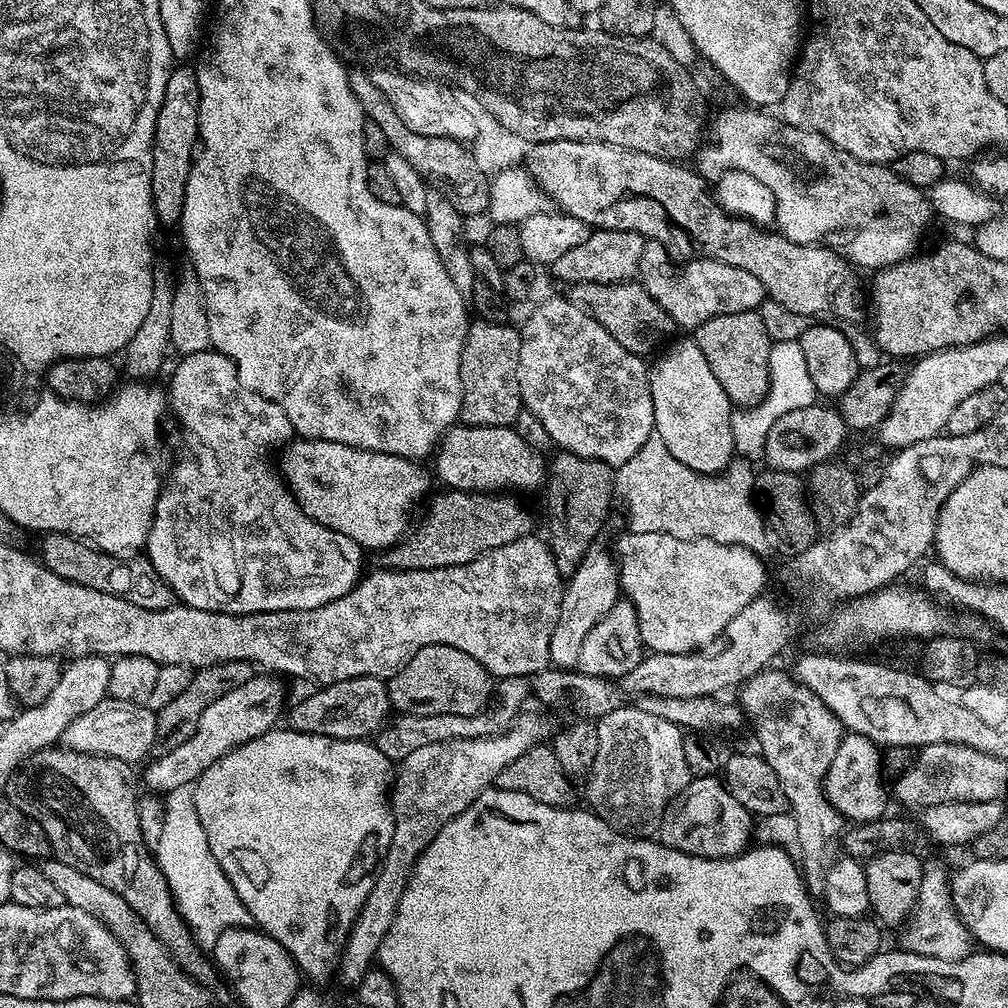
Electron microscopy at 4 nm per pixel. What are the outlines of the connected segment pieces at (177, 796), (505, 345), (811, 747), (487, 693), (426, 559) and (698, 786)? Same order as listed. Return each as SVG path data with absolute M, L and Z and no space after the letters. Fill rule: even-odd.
M187 784L178 786L178 790L170 790L163 797L165 818L154 855L156 865L162 870L170 886L176 909L188 923L188 928L196 939L196 945L201 950L211 950L220 935L228 928L249 927L252 924L252 915L250 910L246 910L242 898L238 898L238 890L234 890L222 866L218 866L214 850L210 850L206 830L202 830L202 818L198 818L198 806L194 802L195 793L196 785Z
M473 319L462 346L462 406L458 417L461 425L477 428L494 426L510 428L522 410L518 386L518 358L522 350L520 328L511 323L499 324Z
M769 666L765 668L764 671L754 674L740 685L738 689L738 695L740 695L740 697L738 697L738 703L746 717L747 723L749 725L753 724L753 726L756 727L756 740L760 743L760 748L758 748L759 755L764 757L764 761L767 762L767 764L774 770L774 774L778 774L778 782L782 782L782 790L786 794L789 809L792 816L796 819L796 825L798 826L798 842L800 843L800 854L798 860L802 865L804 882L808 885L809 893L811 893L813 897L820 898L824 895L824 879L826 878L826 874L830 870L832 863L838 859L838 853L841 851L842 836L840 831L846 824L843 815L836 812L832 803L824 797L824 779L830 770L830 762L834 762L834 754L838 754L840 742L846 735L846 729L844 725L840 723L840 719L838 719L837 716L833 714L833 712L831 712L831 710L829 710L829 708L822 702L822 698L818 698L818 694L814 694L804 684L801 684L793 679L791 675L788 676L783 676L783 674L776 669L776 666Z
M441 644L422 646L422 650L418 650L418 654L414 654L414 658L410 658L410 662L402 666L402 670L392 673L387 685L388 697L393 709L406 716L429 716L430 714L473 716L474 713L481 712L494 695L494 677L486 670L486 666L482 666L482 662L470 658L470 654L462 654L462 650L454 650L454 646Z
M440 490L427 501L428 509L424 512L424 521L411 534L405 535L399 544L392 545L383 553L385 568L445 568L458 566L478 558L483 552L493 552L498 546L506 546L506 542L514 542L518 538L533 535L532 516L524 504L519 504L512 494L495 492L457 492Z
M698 776L690 781L682 795L668 803L660 820L658 840L667 848L676 848L691 856L721 860L737 856L753 843L754 817L738 798L734 798L734 794L730 794L723 779Z

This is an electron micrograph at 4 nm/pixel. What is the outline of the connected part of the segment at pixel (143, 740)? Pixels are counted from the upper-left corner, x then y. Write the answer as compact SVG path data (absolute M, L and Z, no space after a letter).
M106 698L102 702L98 702L98 706L94 706L94 710L86 710L86 714L82 714L82 718L74 718L74 722L70 722L70 726L66 726L62 744L63 747L75 752L109 756L133 766L139 765L139 760L151 748L157 747L156 712L147 704Z

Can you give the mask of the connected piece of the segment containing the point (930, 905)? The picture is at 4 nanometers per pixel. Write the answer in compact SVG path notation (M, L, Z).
M929 867L922 878L922 886L916 895L916 909L903 925L899 947L905 952L922 954L930 958L943 960L961 960L971 956L974 941L968 927L961 922L955 906L952 904L952 886L949 873L940 868Z

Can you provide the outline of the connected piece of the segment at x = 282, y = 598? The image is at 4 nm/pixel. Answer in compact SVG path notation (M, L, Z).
M205 350L198 353L190 353L179 357L180 365L172 372L172 381L166 384L166 395L168 397L168 406L171 415L176 415L176 420L180 423L180 457L172 464L172 469L167 469L166 479L163 481L160 489L160 497L156 500L156 509L152 515L152 525L150 526L150 534L146 545L146 558L154 566L156 573L172 587L172 595L179 603L187 604L189 608L197 608L198 610L210 610L211 612L225 612L226 614L234 614L235 616L245 616L246 614L258 614L259 612L277 612L278 610L310 610L318 606L326 606L326 602L334 602L334 598L342 598L342 594L346 594L361 579L362 571L360 567L364 564L365 553L362 551L358 542L354 542L354 538L346 538L346 534L338 534L334 530L330 530L326 526L322 526L318 522L314 522L314 518L310 518L303 510L300 504L292 496L292 492L288 489L284 482L283 476L268 461L268 452L275 453L277 450L283 449L284 445L293 439L294 433L290 418L286 418L286 410L282 410L282 406L278 406L274 402L270 402L270 398L262 398L262 394L258 394L254 390L250 390L250 386L246 386L246 382L242 382L242 378L238 378L238 370L234 366L234 362L230 358L226 358L226 354L215 350Z

